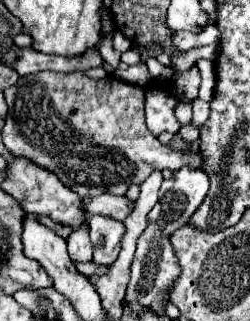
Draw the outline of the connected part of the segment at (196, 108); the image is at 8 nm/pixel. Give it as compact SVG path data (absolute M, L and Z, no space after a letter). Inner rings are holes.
M195 98L191 104L193 104L193 126L201 128L203 122L207 122L209 112L211 112L209 102L205 102L205 100L201 100L201 98Z

